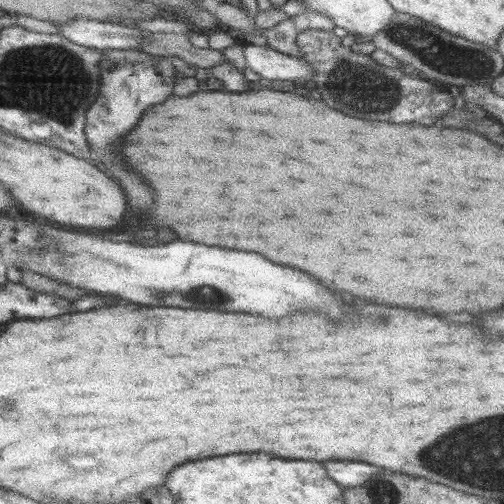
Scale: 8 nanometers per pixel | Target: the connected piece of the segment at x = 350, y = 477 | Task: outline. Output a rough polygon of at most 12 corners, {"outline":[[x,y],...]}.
{"outline":[[325,462],[344,489],[363,486],[385,468],[351,462]]}

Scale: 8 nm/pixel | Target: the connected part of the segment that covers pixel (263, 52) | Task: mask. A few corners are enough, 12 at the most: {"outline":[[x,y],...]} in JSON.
{"outline":[[246,46],[250,70],[266,80],[311,82],[303,57]]}

